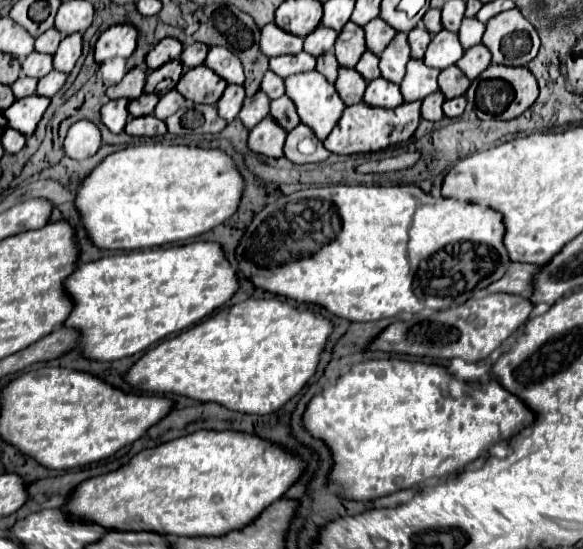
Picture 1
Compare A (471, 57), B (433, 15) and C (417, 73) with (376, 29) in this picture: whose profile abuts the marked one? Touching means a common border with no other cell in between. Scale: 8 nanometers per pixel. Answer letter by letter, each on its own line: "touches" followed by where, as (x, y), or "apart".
A: apart
B: apart
C: apart

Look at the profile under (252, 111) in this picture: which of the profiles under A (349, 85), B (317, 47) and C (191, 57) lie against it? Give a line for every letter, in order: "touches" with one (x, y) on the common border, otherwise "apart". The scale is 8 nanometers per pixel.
A: apart
B: apart
C: apart

